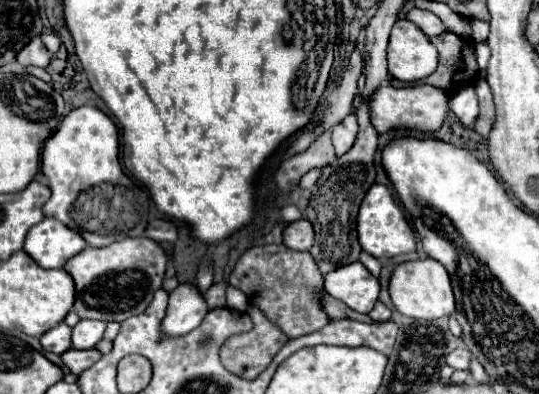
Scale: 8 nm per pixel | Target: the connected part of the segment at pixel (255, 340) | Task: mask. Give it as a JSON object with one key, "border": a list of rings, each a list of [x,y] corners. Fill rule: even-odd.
{"border":[[[250,306],[247,314],[253,322],[252,330],[230,336],[220,348],[220,362],[226,366],[226,370],[230,370],[230,372],[234,372],[234,374],[238,374],[242,378],[256,378],[270,364],[274,354],[284,346],[284,342],[288,338],[272,322],[268,322],[268,318],[264,318],[264,314],[258,308]]]}

